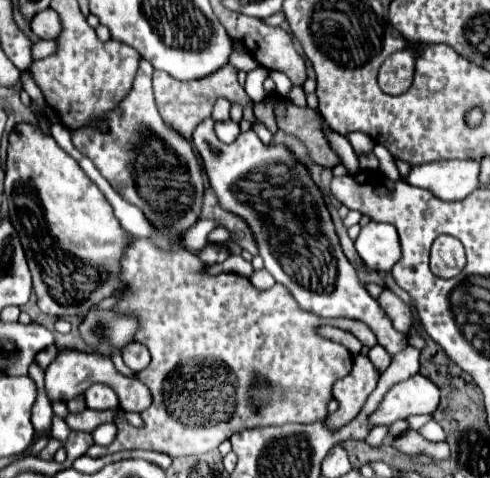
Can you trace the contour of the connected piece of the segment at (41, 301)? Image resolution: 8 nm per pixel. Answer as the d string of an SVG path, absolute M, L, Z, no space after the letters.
M18 123L10 133L4 193L8 199L12 225L22 241L28 259L38 307L42 313L52 317L84 315L90 307L122 287L122 283L118 283L118 259L132 237L120 227L110 203L96 187L96 183L90 181L80 165L64 149L58 147L52 135L46 135L38 125Z

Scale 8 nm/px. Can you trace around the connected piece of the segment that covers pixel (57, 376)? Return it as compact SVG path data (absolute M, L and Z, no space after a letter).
M58 347L56 359L46 369L46 393L50 401L56 401L56 399L68 401L68 399L78 397L78 393L84 393L92 383L104 383L104 363L112 363L112 361L104 359L104 355Z

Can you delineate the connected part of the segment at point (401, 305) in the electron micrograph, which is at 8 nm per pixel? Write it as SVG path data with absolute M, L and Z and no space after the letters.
M384 289L376 301L378 301L380 307L384 309L384 313L390 317L394 329L406 335L408 329L410 329L410 325L412 325L412 317L414 317L410 305L404 303L404 301L402 301L398 295L394 295L390 289Z

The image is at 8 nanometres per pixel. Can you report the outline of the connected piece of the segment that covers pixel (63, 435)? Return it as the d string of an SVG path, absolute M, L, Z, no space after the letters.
M54 415L50 434L54 438L61 441L63 447L66 444L66 441L68 439L70 432L71 432L71 429L66 423L66 421Z

